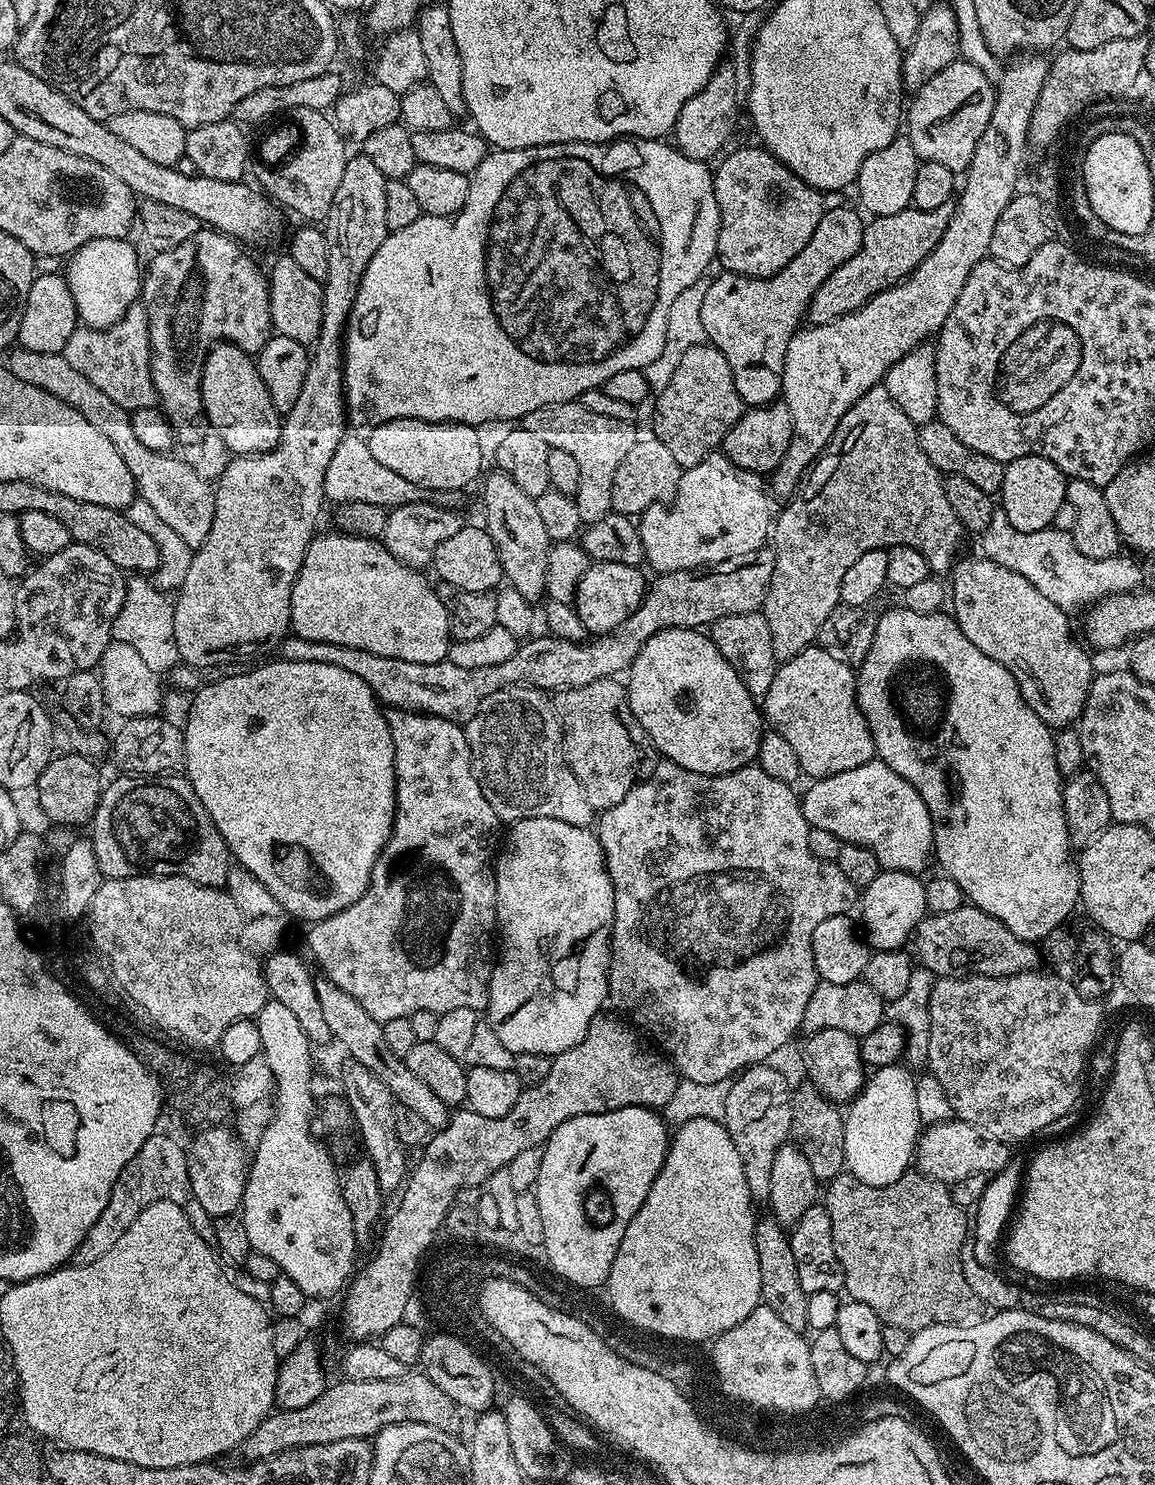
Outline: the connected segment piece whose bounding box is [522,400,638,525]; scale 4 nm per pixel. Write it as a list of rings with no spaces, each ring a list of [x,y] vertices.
[[[567,400],[561,404],[538,406],[538,410],[530,410],[530,414],[522,418],[522,427],[530,430],[530,434],[537,438],[542,438],[549,450],[557,448],[566,450],[566,454],[574,454],[580,475],[580,485],[574,493],[574,499],[585,525],[594,523],[612,511],[614,470],[618,470],[622,458],[630,454],[638,439],[638,433],[632,429],[633,425],[629,421],[606,418],[606,414],[594,414],[594,410],[586,410],[584,404]]]

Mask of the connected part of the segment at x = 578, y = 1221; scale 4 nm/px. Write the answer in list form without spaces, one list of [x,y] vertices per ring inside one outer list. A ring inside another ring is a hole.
[[[623,1108],[570,1118],[550,1134],[548,1143],[543,1145],[542,1170],[538,1170],[534,1191],[538,1210],[542,1210],[542,1251],[549,1266],[564,1282],[585,1290],[607,1285],[622,1234],[626,1234],[626,1226],[638,1214],[654,1178],[662,1170],[669,1139],[669,1125],[659,1111],[651,1108]]]

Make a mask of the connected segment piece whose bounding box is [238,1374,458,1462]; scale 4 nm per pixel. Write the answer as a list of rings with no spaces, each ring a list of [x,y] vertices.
[[[405,1374],[386,1378],[386,1382],[362,1382],[341,1379],[341,1384],[325,1387],[324,1393],[310,1406],[273,1410],[256,1429],[240,1443],[241,1461],[265,1460],[291,1448],[311,1444],[329,1444],[346,1438],[372,1438],[391,1424],[425,1424],[451,1429],[456,1420],[456,1403],[440,1387],[423,1374]]]

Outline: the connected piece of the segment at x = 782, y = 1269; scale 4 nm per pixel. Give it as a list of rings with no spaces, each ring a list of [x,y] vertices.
[[[764,1214],[756,1221],[756,1249],[758,1250],[758,1274],[760,1275],[760,1298],[770,1306],[790,1330],[798,1333],[805,1331],[808,1324],[808,1300],[810,1294],[802,1290],[798,1282],[798,1265],[794,1262],[794,1250],[785,1225],[780,1224],[771,1214]]]

